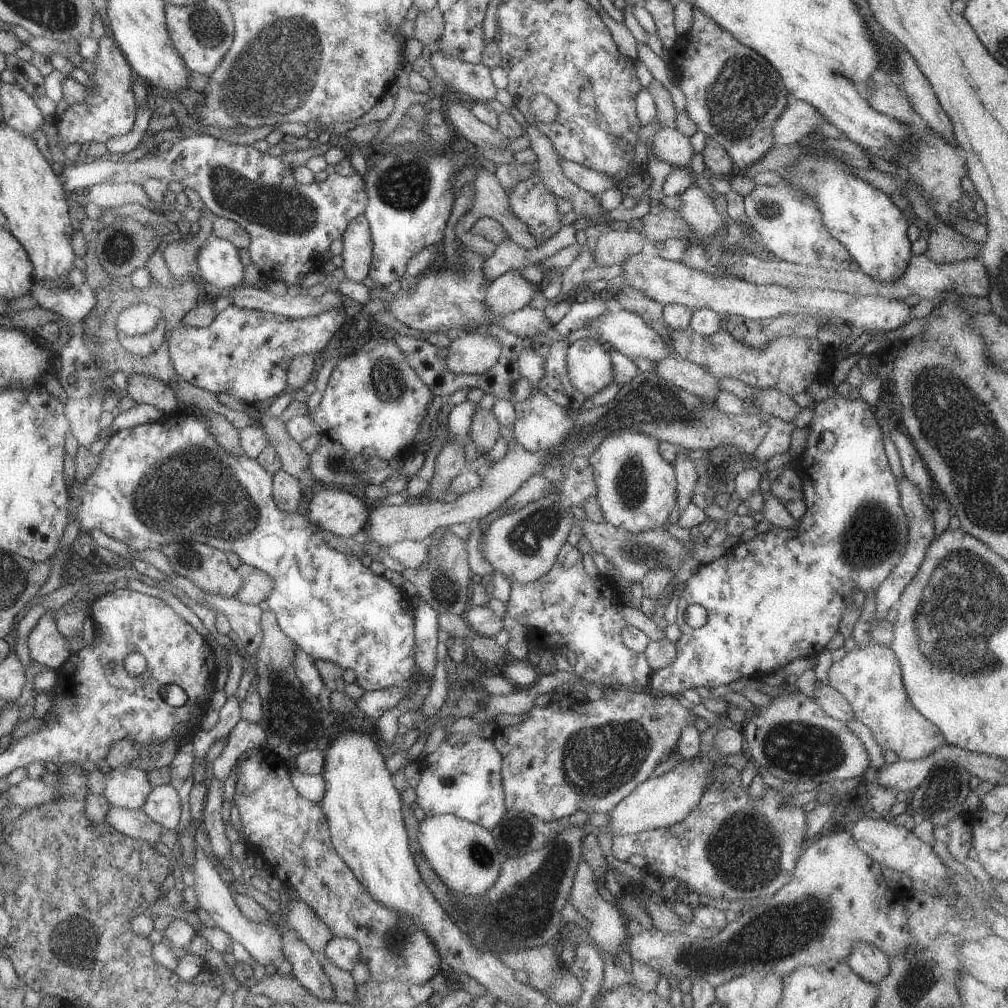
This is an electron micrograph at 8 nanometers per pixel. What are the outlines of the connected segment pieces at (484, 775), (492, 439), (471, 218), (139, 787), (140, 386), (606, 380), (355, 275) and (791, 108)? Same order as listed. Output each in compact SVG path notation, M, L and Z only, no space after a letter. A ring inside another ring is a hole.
M462 732L450 733L440 748L424 760L426 768L420 772L415 802L424 810L425 816L452 813L492 830L507 811L501 775L503 760L493 739Z
M476 403L470 436L483 456L496 444L500 437L500 429L501 424L496 415L490 409L480 407L479 403Z
M478 167L475 172L475 179L473 182L475 186L475 197L473 198L472 209L470 209L464 216L464 221L461 223L460 220L456 225L456 228L460 231L470 231L471 226L481 218L490 217L497 220L503 227L504 230L511 236L511 240L523 246L524 248L531 249L536 245L539 245L533 236L529 233L529 228L517 218L517 216L511 212L510 205L507 199L505 188L500 184L496 175L485 167Z
M121 767L105 775L104 796L111 806L128 810L141 809L152 792L149 773L130 767Z
M148 375L130 376L125 392L138 405L151 404L163 411L164 415L172 414L180 408L175 392L169 384Z
M584 337L572 343L567 350L566 362L571 383L586 398L612 383L608 348L592 338Z
M365 215L352 219L342 240L343 264L339 274L345 280L367 282L373 259L373 236Z
M797 99L794 104L788 104L787 109L780 115L780 118L773 126L773 144L787 145L800 142L806 139L811 133L816 133L817 130L827 122L827 118L809 102L802 99Z

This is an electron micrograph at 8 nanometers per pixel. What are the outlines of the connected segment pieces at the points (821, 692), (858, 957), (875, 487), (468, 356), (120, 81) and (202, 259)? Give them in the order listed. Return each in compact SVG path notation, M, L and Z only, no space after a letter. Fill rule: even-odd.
M815 682L813 698L828 716L836 720L847 723L848 720L855 718L855 712L846 697L828 682Z
M866 941L855 942L846 959L856 974L871 983L878 984L890 970L888 955Z
M836 393L830 394L830 398L819 397L813 408L813 417L809 422L808 437L806 440L806 447L803 453L798 456L791 464L794 466L798 476L801 478L801 485L803 486L803 501L806 505L806 512L802 518L796 519L796 527L782 528L773 526L771 530L766 533L758 533L754 538L747 541L739 542L729 549L720 558L711 563L700 564L696 574L692 574L688 580L685 581L683 591L677 594L679 599L677 604L677 624L681 630L681 637L675 643L677 648L676 660L666 668L653 671L649 678L649 688L656 688L658 692L667 695L683 694L686 689L695 688L697 686L705 686L706 688L716 688L716 686L724 686L734 680L738 680L745 676L746 678L761 678L762 675L768 674L777 668L786 666L790 662L801 658L814 658L826 648L826 644L840 633L838 631L838 624L842 620L842 612L850 602L852 602L855 590L862 590L862 592L870 593L876 592L877 588L884 582L885 578L890 576L894 567L900 562L900 558L906 552L909 543L909 524L906 513L901 505L901 492L899 491L898 479L892 473L886 452L884 451L884 435L881 426L876 422L874 408L862 397L852 400L851 398L844 398L844 396ZM824 430L830 430L835 434L836 442L832 450L823 453L818 449L818 442ZM690 604L700 604L704 606L707 612L707 622L700 628L693 628L686 623L684 619L684 610Z
M470 333L453 339L449 349L447 369L454 374L475 375L498 362L502 345L492 333Z
M104 35L97 43L98 56L94 58L94 72L89 75L91 85L86 86L86 100L69 106L55 119L58 142L63 152L74 143L80 146L86 142L106 143L113 136L124 136L134 128L137 119L137 102L130 82L133 68L112 36Z
M212 234L197 252L200 276L221 289L240 285L245 267L238 251L231 242Z

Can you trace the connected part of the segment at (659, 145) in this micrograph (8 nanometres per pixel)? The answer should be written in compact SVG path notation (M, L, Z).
M662 127L656 132L650 149L654 157L664 160L672 167L690 167L690 160L696 154L689 137L668 127Z

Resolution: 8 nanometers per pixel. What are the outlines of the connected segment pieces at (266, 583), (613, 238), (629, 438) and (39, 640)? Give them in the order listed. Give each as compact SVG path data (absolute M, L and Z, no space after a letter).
M241 563L237 571L242 577L243 587L237 592L236 599L258 605L269 598L273 589L273 578L269 574L246 563Z
M633 228L603 230L594 250L595 261L607 267L621 265L627 258L642 253L642 246L647 241Z
M622 431L606 438L587 458L596 481L596 496L605 522L631 532L660 528L677 506L674 465L660 455L660 441L645 432Z
M59 610L46 611L28 637L31 660L48 665L59 671L72 654L69 642L60 634L53 614Z

